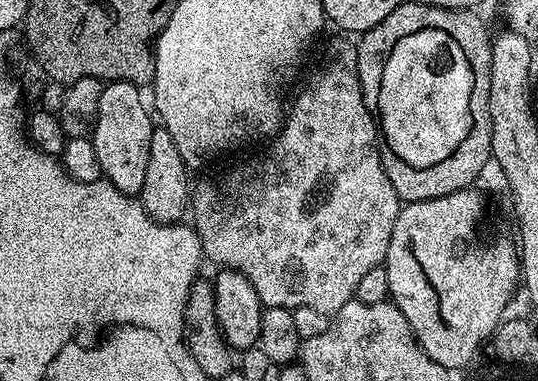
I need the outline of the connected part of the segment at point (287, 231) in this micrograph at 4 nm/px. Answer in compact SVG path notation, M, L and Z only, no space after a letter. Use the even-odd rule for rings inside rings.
M351 39L343 40L347 41L335 41L328 47L327 58L324 59L323 66L308 79L307 86L296 95L295 102L292 105L290 102L282 129L268 144L272 145L256 161L251 161L248 165L239 165L236 169L229 170L224 177L215 177L212 181L198 182L196 180L193 185L189 209L193 217L195 213L193 228L201 239L204 258L208 262L216 261L216 266L232 269L245 275L249 283L253 283L253 291L257 291L265 307L285 307L292 311L307 308L315 313L328 313L328 315L338 313L341 307L345 307L345 303L349 303L354 298L361 275L373 271L373 267L386 262L389 239L393 239L393 227L397 223L401 202L393 183L389 183L387 166L383 163L381 133L377 128L376 114L372 106L370 109L366 99L363 98L363 85L359 82L361 65L356 42Z

